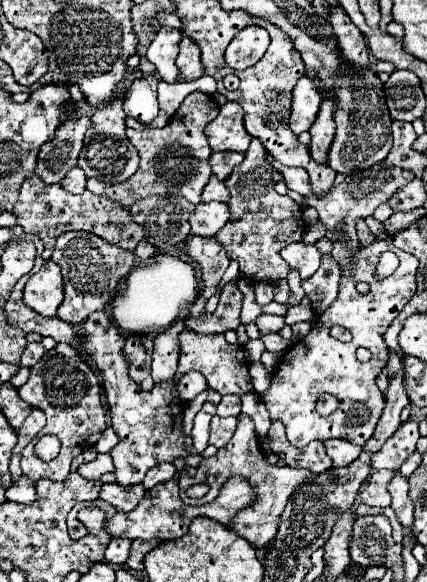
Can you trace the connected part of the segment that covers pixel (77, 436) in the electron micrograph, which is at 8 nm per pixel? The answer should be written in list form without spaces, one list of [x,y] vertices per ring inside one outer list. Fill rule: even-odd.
[[[58,343],[52,351],[46,351],[46,355],[32,367],[30,379],[26,385],[18,389],[18,395],[32,407],[42,409],[48,417],[48,423],[44,427],[44,435],[52,433],[58,435],[62,441],[60,455],[52,461],[42,461],[34,453],[34,445],[30,443],[24,449],[22,455],[22,471],[26,477],[38,481],[38,479],[50,479],[50,481],[64,481],[70,473],[70,463],[76,455],[84,453],[86,449],[94,447],[102,431],[106,429],[106,411],[100,401],[100,385],[96,373],[90,369],[90,365],[80,357],[76,349],[70,345]],[[44,375],[48,375],[48,385]]]

